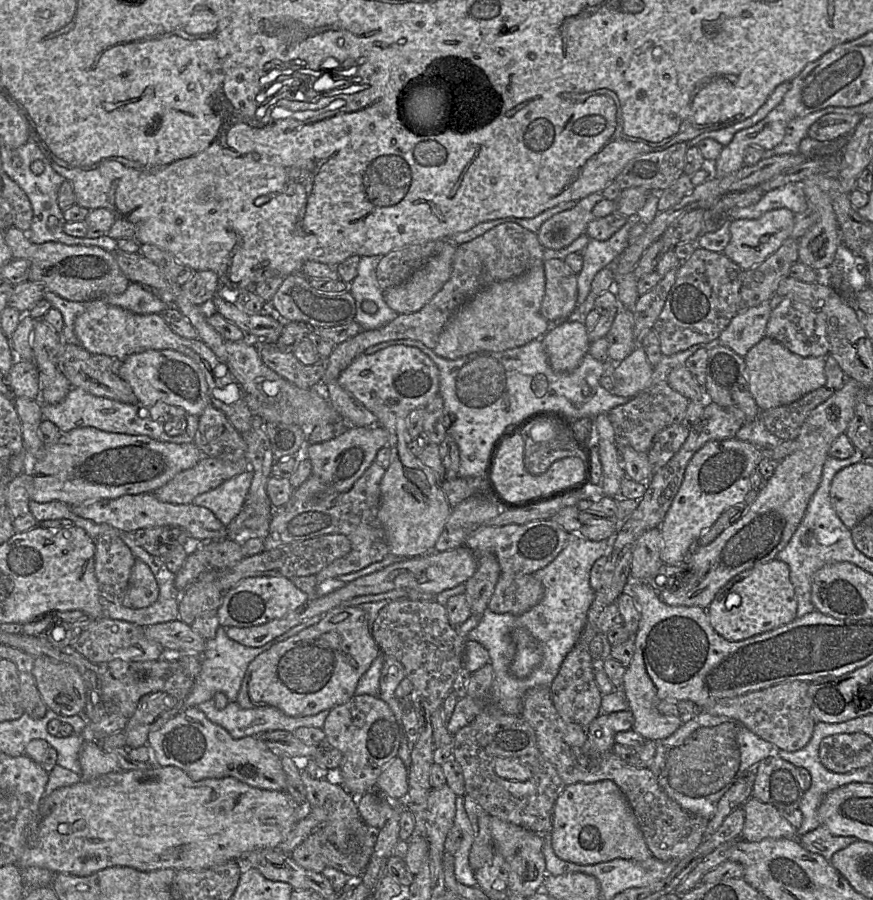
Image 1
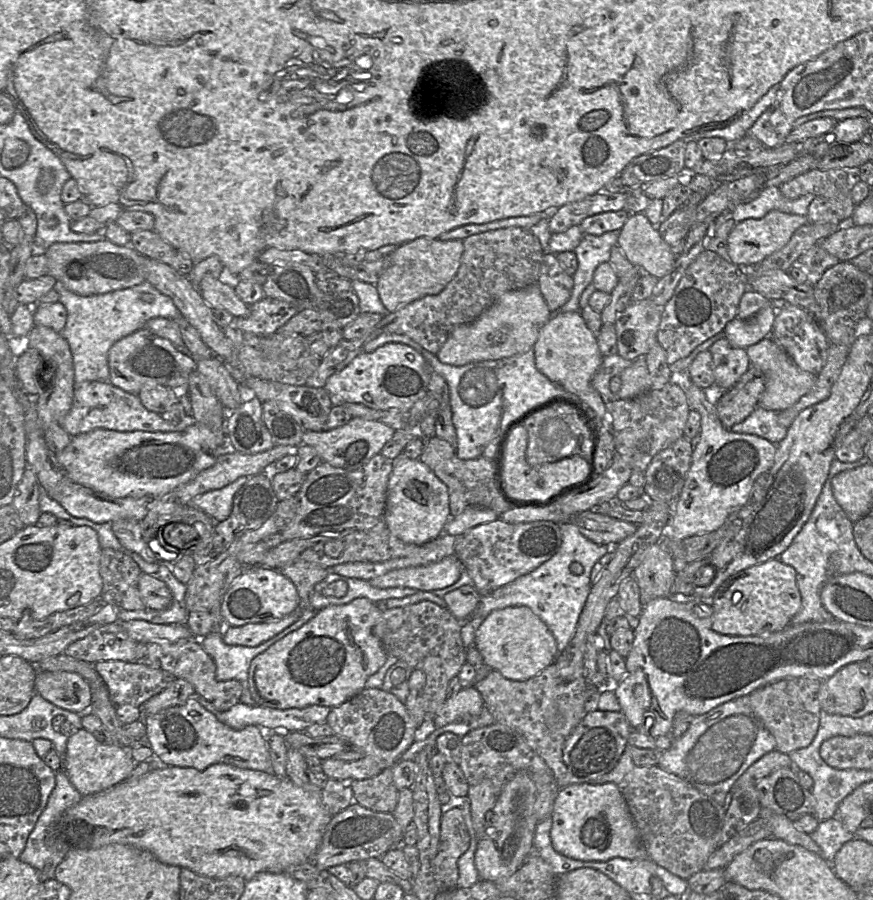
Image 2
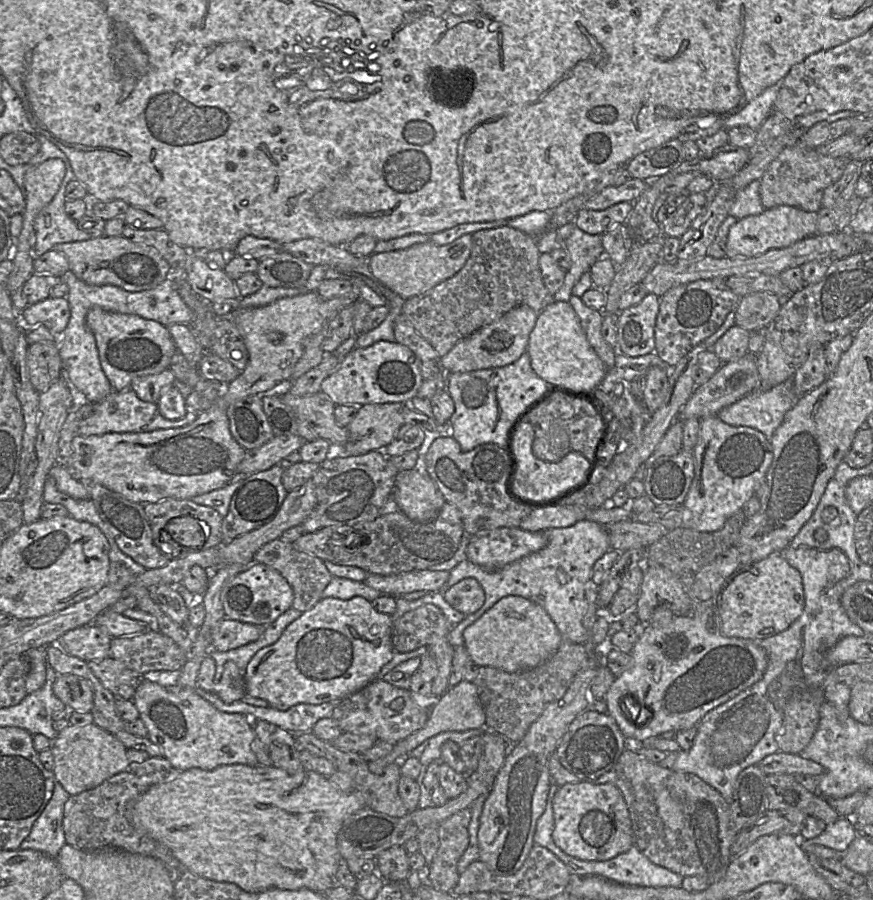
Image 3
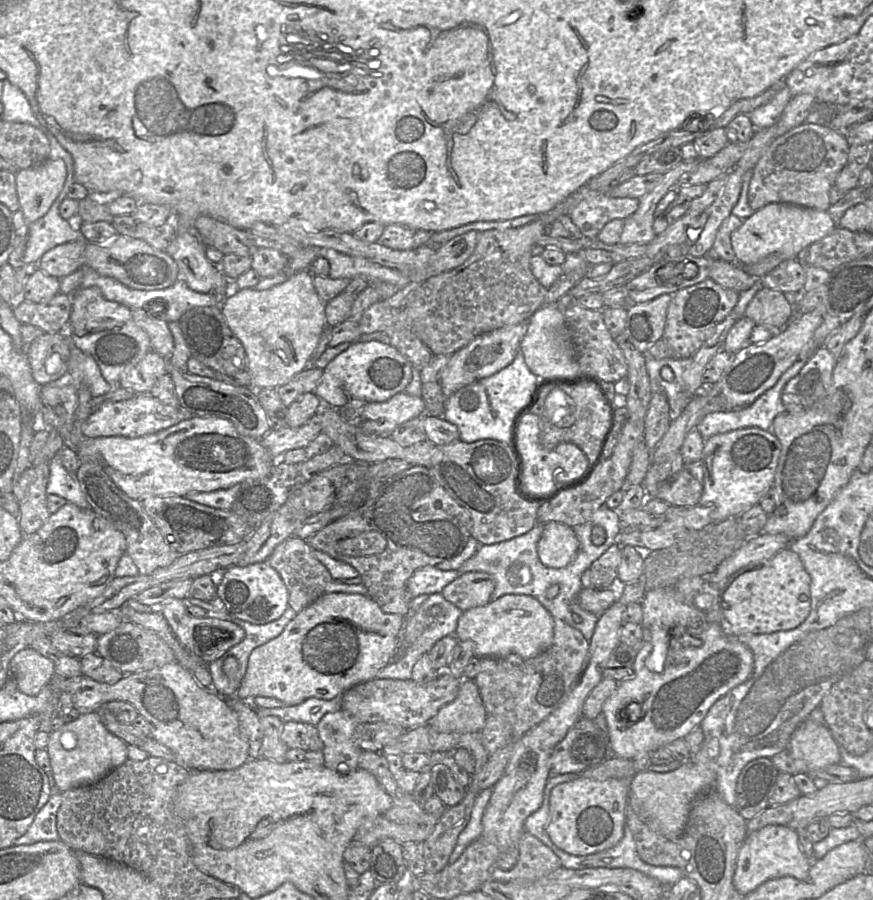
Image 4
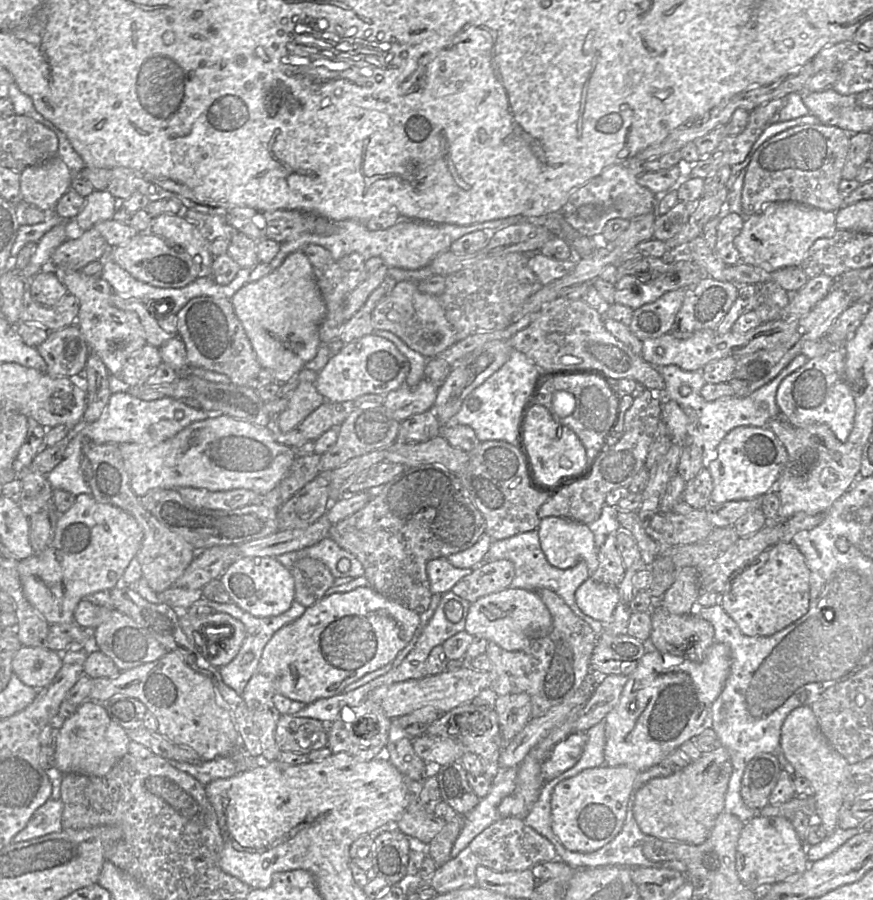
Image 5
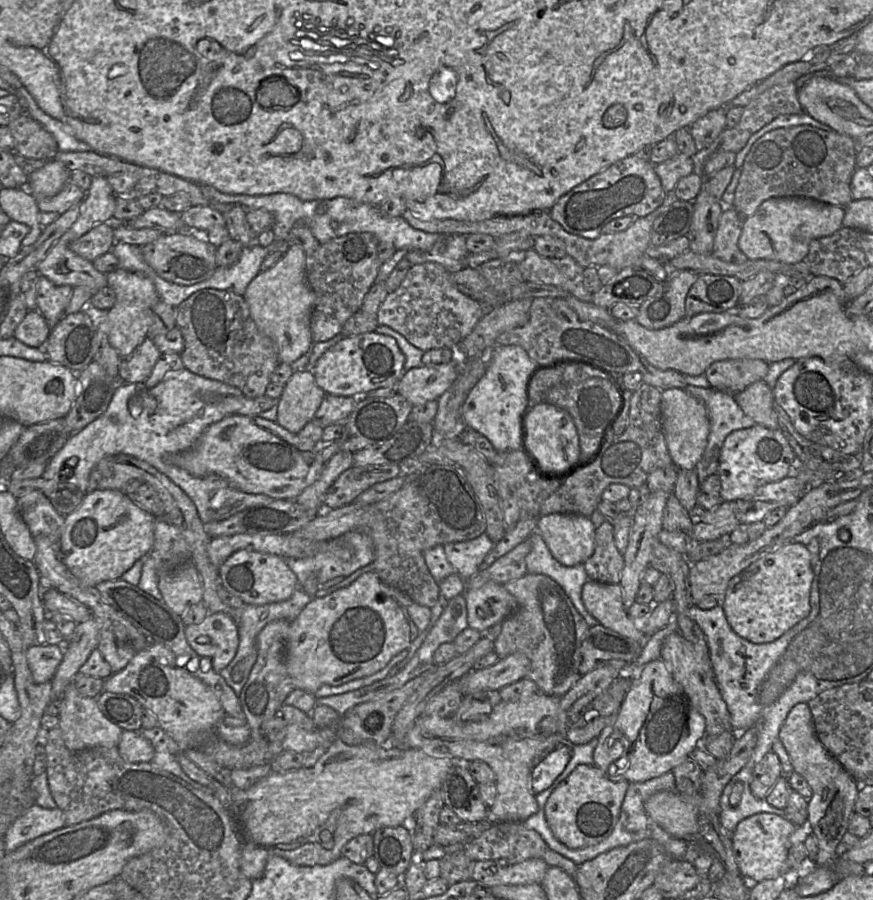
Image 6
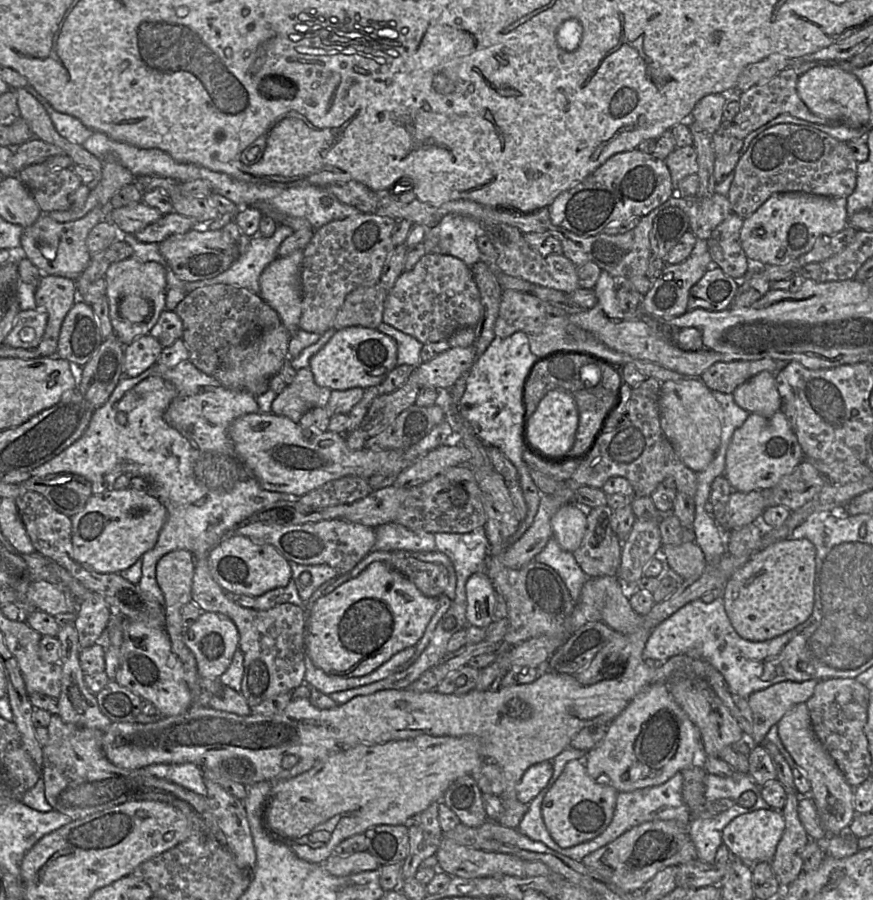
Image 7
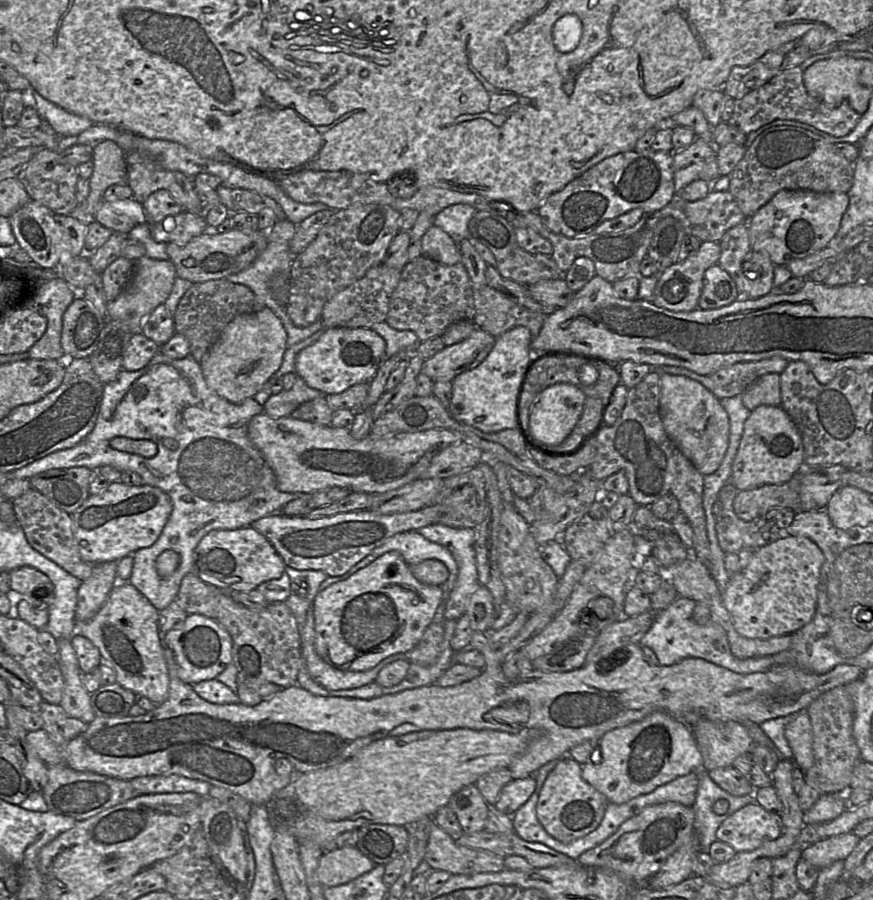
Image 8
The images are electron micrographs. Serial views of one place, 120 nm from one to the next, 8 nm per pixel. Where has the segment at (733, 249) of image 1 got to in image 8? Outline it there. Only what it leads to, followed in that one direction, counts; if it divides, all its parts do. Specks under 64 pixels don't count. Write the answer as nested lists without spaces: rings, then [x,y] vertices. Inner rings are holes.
[[[780,190],[751,218],[746,218],[751,249],[766,253],[776,266],[810,256],[827,247],[836,236],[848,204],[844,192]]]

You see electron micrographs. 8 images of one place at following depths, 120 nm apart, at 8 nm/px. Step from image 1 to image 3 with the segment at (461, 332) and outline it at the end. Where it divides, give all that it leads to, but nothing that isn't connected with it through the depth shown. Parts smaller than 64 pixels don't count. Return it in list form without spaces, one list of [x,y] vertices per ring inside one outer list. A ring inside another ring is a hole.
[[[527,305],[511,309],[496,321],[456,343],[446,355],[441,357],[443,367],[451,373],[465,373],[513,363],[527,350],[529,336],[539,313]]]

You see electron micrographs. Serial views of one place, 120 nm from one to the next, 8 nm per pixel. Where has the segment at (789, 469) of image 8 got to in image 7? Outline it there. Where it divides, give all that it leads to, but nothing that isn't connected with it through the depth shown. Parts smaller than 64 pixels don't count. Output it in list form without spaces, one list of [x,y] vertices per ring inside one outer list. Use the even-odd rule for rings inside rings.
[[[780,410],[770,417],[750,414],[732,435],[725,456],[724,476],[729,481],[733,491],[748,493],[756,490],[768,490],[774,487],[784,476],[791,474],[804,457],[795,433]]]

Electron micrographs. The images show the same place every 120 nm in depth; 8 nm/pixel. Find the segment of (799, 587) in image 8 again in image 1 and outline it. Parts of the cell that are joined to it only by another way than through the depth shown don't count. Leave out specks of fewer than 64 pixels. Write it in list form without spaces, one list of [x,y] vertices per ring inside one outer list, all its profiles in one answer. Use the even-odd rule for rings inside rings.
[[[773,559],[741,572],[717,592],[707,612],[713,629],[729,641],[741,641],[794,621],[797,618],[797,597],[790,580],[789,566]],[[730,593],[740,595],[741,602],[728,610],[725,602]]]

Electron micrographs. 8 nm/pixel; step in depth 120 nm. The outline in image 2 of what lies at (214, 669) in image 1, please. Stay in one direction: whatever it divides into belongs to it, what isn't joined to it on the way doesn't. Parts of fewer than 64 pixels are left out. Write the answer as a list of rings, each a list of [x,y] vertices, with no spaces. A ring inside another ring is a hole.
[[[312,608],[302,609],[300,618],[289,627],[256,647],[245,647],[241,645],[227,645],[221,631],[212,631],[200,643],[205,652],[213,659],[216,665],[216,679],[218,681],[237,680],[242,684],[243,690],[240,703],[246,705],[257,705],[251,697],[248,688],[248,670],[251,661],[258,654],[267,650],[275,642],[287,634],[299,629],[311,620],[317,611]]]

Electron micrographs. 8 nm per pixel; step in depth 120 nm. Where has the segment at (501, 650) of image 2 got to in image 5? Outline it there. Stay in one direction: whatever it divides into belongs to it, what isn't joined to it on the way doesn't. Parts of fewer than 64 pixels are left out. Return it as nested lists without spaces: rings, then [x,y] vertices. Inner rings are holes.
[[[509,587],[472,603],[466,616],[464,631],[494,642],[506,651],[520,651],[527,648],[534,638],[547,635],[551,628],[550,612],[537,592]]]

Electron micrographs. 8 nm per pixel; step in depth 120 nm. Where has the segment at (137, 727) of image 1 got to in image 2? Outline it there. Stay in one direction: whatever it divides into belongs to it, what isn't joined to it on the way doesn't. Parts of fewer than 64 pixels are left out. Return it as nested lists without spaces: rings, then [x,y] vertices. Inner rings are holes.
[[[174,679],[170,685],[152,696],[140,706],[141,720],[170,707],[183,705],[196,694],[193,686],[185,679]]]

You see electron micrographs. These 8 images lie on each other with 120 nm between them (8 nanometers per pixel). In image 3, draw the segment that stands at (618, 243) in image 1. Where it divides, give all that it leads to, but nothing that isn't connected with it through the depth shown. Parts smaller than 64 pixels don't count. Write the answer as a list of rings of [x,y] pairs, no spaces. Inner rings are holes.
[[[574,227],[573,236],[562,242],[570,255],[570,268],[566,271],[563,285],[554,295],[555,301],[568,302],[572,289],[580,277],[590,270],[591,266],[603,257],[601,235],[592,235]]]

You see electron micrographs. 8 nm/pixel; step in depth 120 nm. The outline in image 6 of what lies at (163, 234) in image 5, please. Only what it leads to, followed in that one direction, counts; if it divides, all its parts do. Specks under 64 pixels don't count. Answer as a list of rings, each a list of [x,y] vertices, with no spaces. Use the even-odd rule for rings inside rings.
[[[161,207],[145,210],[140,216],[127,223],[114,222],[115,224],[127,224],[135,229],[152,228],[162,234],[185,233],[181,213],[172,212]]]

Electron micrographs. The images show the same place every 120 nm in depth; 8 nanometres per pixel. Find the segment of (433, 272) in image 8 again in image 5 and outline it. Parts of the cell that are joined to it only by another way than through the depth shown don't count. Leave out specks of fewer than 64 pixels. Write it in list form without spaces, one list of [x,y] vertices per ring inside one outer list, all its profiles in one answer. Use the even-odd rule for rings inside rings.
[[[398,282],[390,295],[373,309],[371,322],[374,330],[390,331],[410,348],[427,358],[433,358],[457,342],[456,334],[446,318],[438,296],[421,292],[417,283]]]

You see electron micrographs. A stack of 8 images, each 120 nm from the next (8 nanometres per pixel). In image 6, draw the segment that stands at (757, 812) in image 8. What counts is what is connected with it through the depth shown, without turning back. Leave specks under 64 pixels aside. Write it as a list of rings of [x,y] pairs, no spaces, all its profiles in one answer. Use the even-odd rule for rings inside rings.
[[[765,812],[741,820],[731,833],[732,849],[741,876],[750,883],[758,883],[788,875],[788,839],[796,828],[785,816]]]

